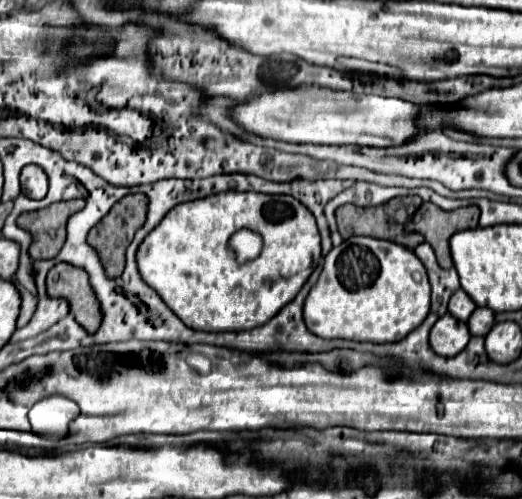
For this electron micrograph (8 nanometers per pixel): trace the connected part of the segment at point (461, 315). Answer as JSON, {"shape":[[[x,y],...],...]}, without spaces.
{"shape":[[[458,289],[454,293],[454,297],[450,297],[450,303],[448,303],[448,313],[458,317],[460,321],[466,321],[472,311],[476,309],[476,303],[470,299],[468,293],[464,293],[464,289]]]}

